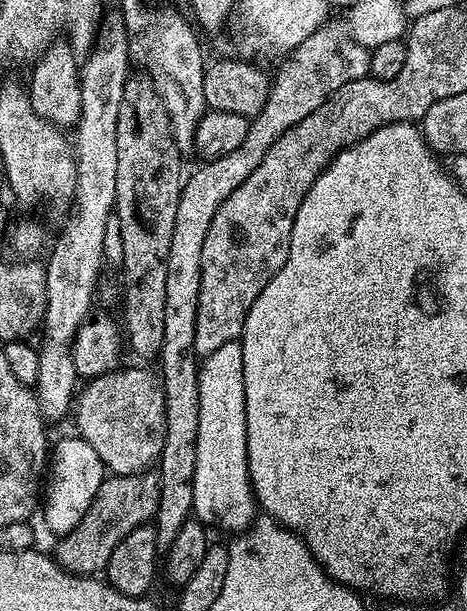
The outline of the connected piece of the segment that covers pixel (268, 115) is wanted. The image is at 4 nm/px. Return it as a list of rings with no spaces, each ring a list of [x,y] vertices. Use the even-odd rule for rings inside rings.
[[[334,22],[318,28],[301,46],[291,49],[282,57],[283,65],[273,72],[269,98],[265,102],[265,110],[257,114],[247,127],[245,142],[237,146],[230,154],[225,154],[216,160],[207,160],[204,168],[199,168],[195,173],[186,177],[183,192],[177,202],[177,218],[173,218],[173,238],[169,242],[169,258],[167,259],[167,277],[165,278],[165,338],[161,344],[161,350],[157,357],[157,363],[163,367],[161,379],[163,381],[163,397],[165,398],[165,442],[157,461],[157,475],[161,486],[161,498],[157,514],[153,521],[153,527],[157,534],[157,546],[160,553],[170,553],[173,542],[177,542],[177,534],[181,534],[181,526],[185,526],[187,520],[193,516],[193,474],[197,474],[197,418],[199,417],[199,391],[197,390],[197,378],[199,377],[199,360],[195,350],[195,327],[197,326],[197,310],[199,309],[199,291],[201,290],[201,250],[205,242],[205,234],[225,198],[261,166],[265,154],[269,154],[269,146],[285,134],[297,122],[309,118],[321,102],[325,102],[341,86],[349,82],[368,79],[371,70],[371,54],[368,48],[361,46],[350,34],[346,27],[339,28]]]

